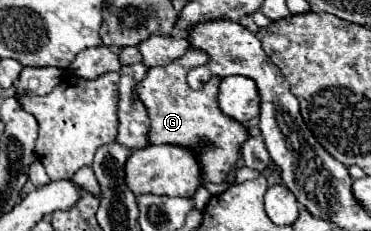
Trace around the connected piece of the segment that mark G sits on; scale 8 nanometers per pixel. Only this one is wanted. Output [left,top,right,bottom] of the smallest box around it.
[136,49,248,183]

